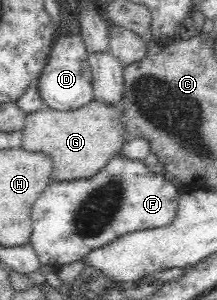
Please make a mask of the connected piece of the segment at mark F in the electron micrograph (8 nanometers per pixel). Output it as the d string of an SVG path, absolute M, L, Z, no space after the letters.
M119 154L109 160L103 169L89 178L74 181L50 181L32 206L32 235L30 243L41 264L54 268L68 262L82 260L93 249L109 244L112 240L130 232L159 228L169 224L178 210L181 192L163 174L155 174L145 167L143 161L128 160Z

